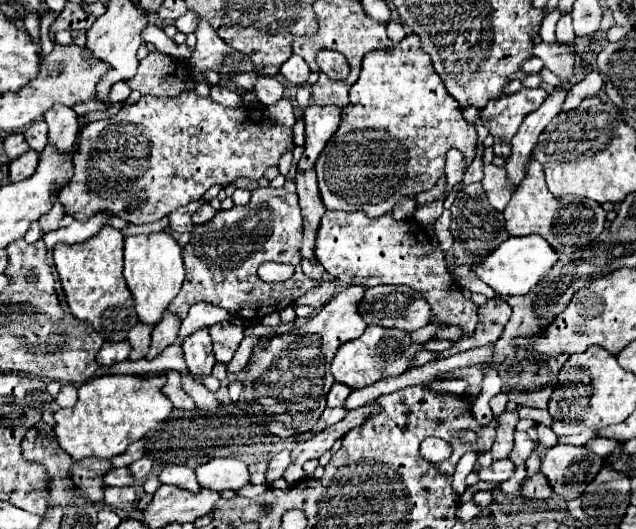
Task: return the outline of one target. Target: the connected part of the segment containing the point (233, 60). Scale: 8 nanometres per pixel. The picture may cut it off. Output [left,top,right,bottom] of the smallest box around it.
[190,20,254,74]

